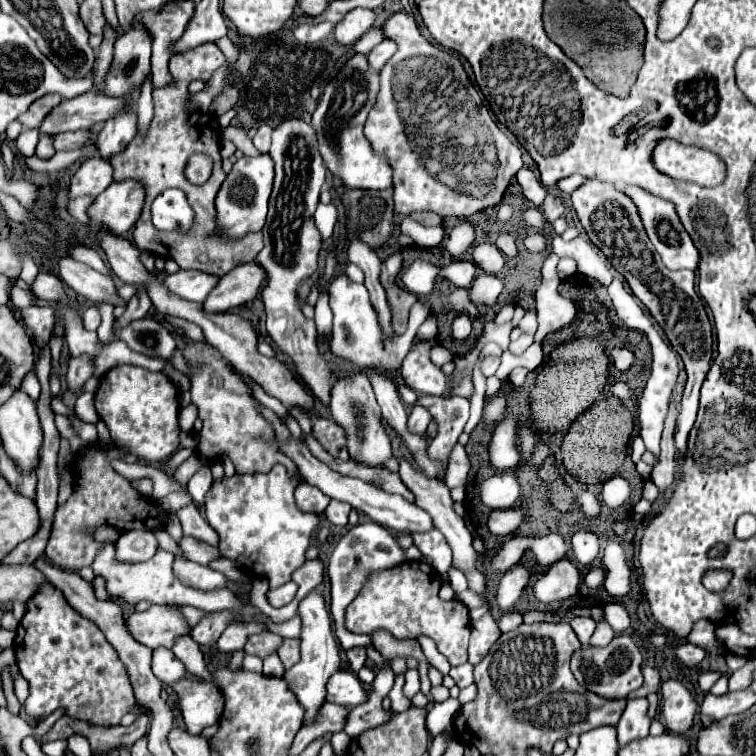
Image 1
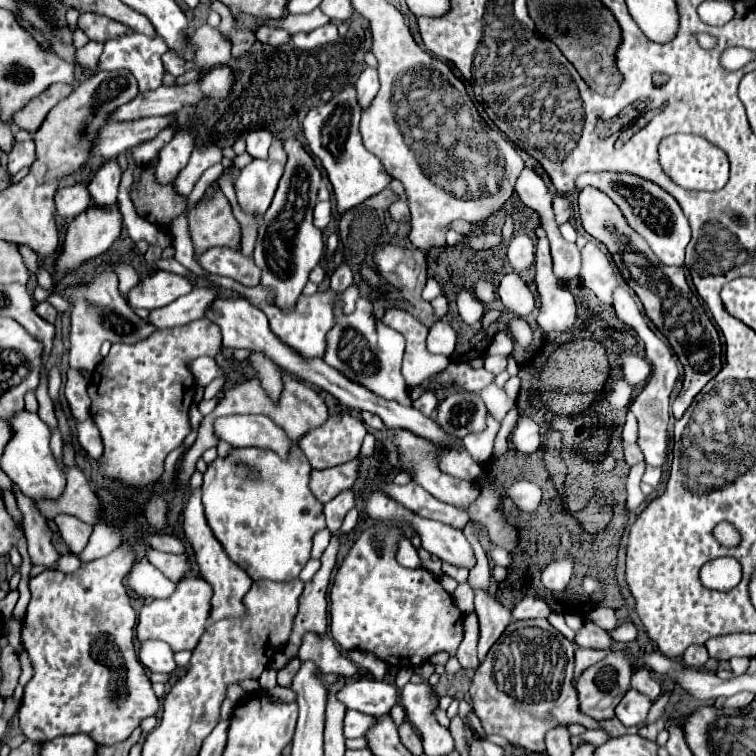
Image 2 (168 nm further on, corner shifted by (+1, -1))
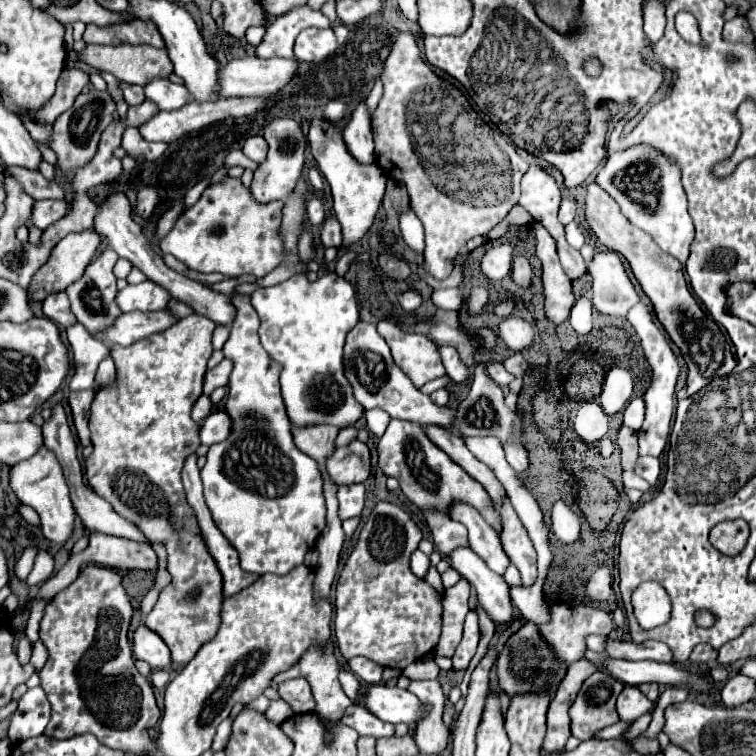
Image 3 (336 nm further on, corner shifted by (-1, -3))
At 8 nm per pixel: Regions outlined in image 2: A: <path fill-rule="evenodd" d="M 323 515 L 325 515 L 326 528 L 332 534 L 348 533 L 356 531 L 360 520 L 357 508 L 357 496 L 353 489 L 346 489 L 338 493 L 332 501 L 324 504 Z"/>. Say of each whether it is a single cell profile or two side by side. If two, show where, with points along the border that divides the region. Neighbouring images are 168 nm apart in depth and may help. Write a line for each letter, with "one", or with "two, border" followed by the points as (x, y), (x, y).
A: two, border (356, 508), (353, 507), (345, 515), (338, 529), (339, 532)

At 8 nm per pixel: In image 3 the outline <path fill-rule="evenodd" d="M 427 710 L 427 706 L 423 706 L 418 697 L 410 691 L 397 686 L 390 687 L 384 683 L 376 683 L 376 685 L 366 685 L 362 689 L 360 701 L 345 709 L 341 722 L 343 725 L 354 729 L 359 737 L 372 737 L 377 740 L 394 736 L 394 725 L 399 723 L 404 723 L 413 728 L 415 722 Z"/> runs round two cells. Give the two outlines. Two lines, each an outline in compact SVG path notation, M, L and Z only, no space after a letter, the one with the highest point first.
M384 683L366 685L359 703L380 721L393 725L404 723L411 728L428 710L410 691Z
M359 702L348 709L341 718L343 725L351 727L359 737L388 738L394 736L395 726L393 724L380 721L368 709L365 709Z

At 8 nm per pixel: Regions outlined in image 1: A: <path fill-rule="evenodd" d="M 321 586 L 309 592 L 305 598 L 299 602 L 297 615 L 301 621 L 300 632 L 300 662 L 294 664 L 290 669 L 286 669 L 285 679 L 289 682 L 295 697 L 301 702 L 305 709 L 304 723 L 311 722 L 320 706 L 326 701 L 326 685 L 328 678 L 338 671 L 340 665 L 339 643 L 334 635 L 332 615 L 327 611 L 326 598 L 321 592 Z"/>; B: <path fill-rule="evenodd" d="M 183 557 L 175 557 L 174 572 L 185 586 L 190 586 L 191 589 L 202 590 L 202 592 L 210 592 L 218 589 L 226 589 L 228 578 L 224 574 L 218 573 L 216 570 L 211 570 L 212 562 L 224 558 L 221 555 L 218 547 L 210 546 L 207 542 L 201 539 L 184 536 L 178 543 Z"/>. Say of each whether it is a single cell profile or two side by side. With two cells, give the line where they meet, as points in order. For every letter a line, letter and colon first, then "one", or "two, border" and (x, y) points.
A: one
B: two, border (183, 556), (196, 563), (209, 566)

